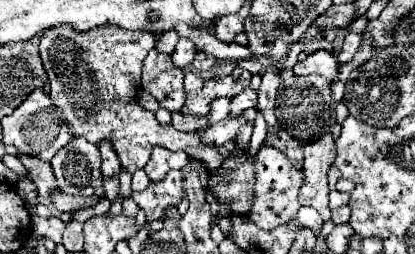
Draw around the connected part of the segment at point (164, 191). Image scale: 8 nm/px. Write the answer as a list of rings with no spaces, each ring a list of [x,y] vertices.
[[[171,171],[165,175],[165,179],[149,183],[147,189],[133,193],[133,201],[147,215],[151,233],[163,227],[165,209],[171,205],[179,205],[181,199],[183,199],[183,171]]]

